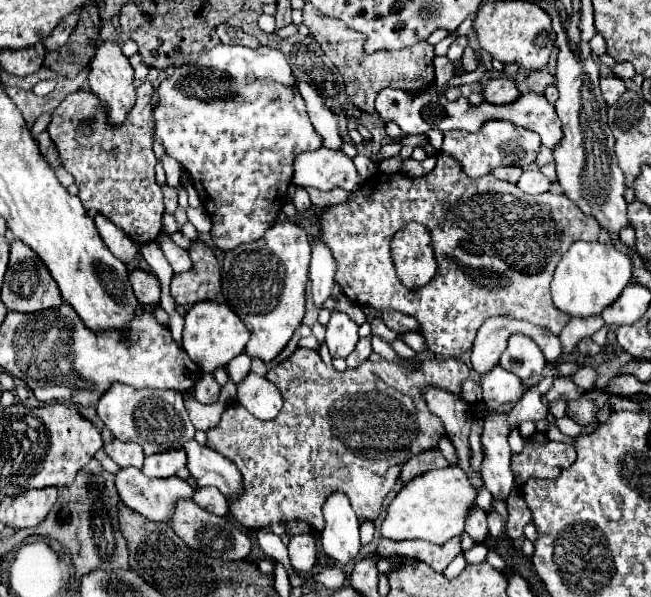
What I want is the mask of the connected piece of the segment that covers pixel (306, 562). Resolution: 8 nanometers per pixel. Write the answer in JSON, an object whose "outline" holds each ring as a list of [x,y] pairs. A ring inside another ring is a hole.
{"outline":[[[301,534],[301,536],[291,536],[289,540],[289,560],[295,572],[299,574],[307,574],[311,572],[313,564],[315,564],[315,540],[311,534]]]}

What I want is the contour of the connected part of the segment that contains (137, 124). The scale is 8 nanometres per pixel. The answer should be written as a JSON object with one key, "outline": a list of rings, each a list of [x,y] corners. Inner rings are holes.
{"outline":[[[151,82],[137,86],[137,102],[123,124],[109,124],[107,110],[97,100],[97,96],[87,90],[77,90],[55,108],[53,120],[47,126],[63,168],[73,174],[75,184],[79,186],[79,198],[85,210],[97,210],[137,244],[157,240],[165,212],[161,186],[155,182],[155,154],[151,150],[155,138],[151,132],[153,92],[155,88]]]}

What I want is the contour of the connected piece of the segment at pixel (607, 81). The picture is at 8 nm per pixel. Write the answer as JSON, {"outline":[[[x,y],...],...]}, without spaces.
{"outline":[[[605,76],[605,78],[601,78],[601,92],[603,92],[605,102],[611,106],[625,92],[625,82],[617,76]]]}

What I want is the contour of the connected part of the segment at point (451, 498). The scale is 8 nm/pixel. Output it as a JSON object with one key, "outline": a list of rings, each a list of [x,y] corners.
{"outline":[[[447,466],[439,470],[429,470],[413,480],[409,480],[399,494],[391,500],[387,516],[381,524],[381,536],[389,540],[427,540],[433,544],[445,544],[453,536],[463,532],[463,522],[469,504],[475,500],[477,492],[471,488],[465,472],[459,466]]]}

